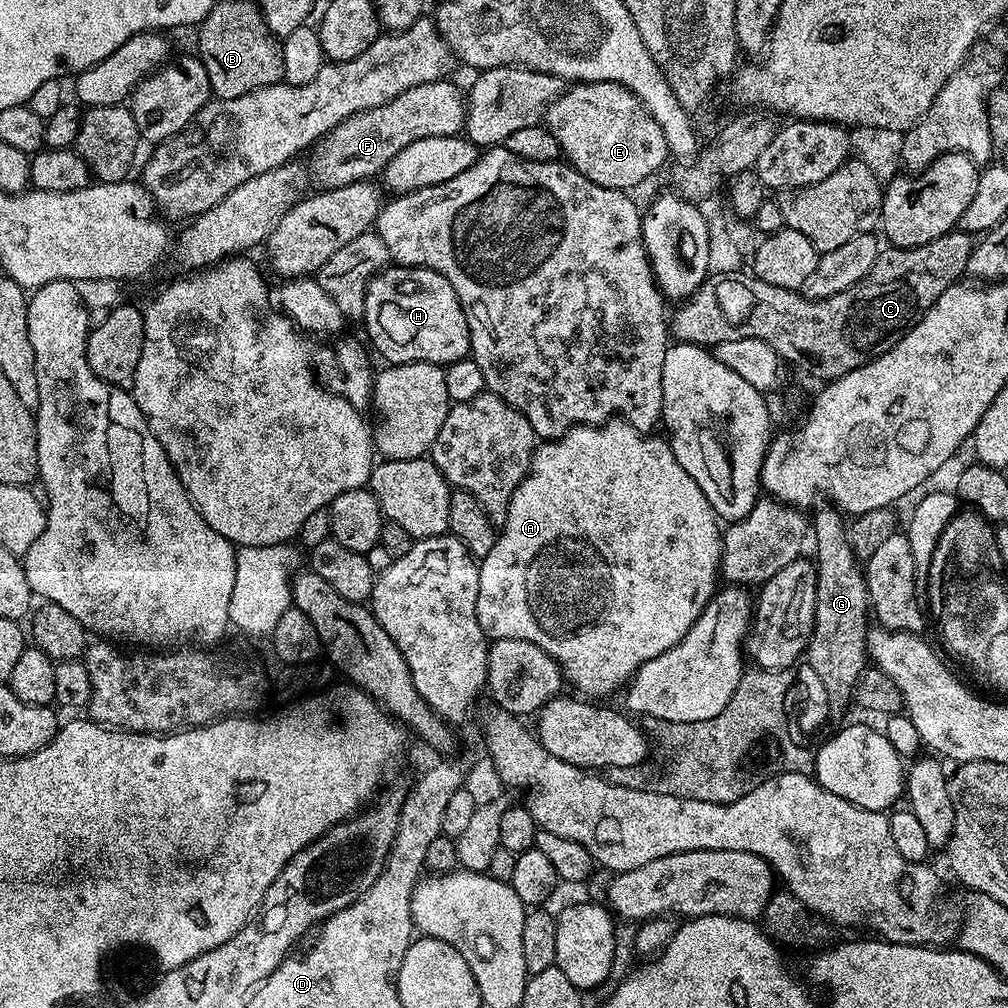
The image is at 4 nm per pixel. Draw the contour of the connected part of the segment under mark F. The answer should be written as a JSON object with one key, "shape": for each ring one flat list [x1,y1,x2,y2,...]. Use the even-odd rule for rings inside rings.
{"shape":[[451,79,426,82,398,94,382,106,362,110,334,126,311,149,312,161,307,161,313,185,321,189,341,188,350,182,372,180,383,173,384,168,400,150,422,138,455,136,464,127,466,96]]}

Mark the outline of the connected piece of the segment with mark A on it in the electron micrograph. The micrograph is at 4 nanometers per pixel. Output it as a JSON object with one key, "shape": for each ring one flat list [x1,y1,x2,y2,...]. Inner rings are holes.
{"shape":[[613,418,613,419,611,419,611,420,609,420,609,421,607,421,607,422,605,422,605,423,603,423,603,424,601,424,601,425,599,425,599,426,597,426,597,425,595,425,595,424,577,424,577,425,576,425,576,427,575,427,575,428,571,428,571,430,570,430,570,431,569,431,569,432,567,432,567,434,565,434,565,436,560,436,560,437,559,437,559,438,557,438,557,439,556,439,556,440,545,440,545,441,543,441,543,443,541,443,541,444,540,444,540,445,539,445,539,447,537,447,537,449,536,449,536,453,535,453,535,454,534,454,534,455,533,455,533,456,532,456,532,467,531,467,531,468,529,468,529,470,528,470,528,473,527,473,527,474,526,474,526,478,525,478,525,479,524,479,524,481,522,481,522,482,521,482,521,483,520,483,520,484,519,484,519,485,518,485,518,487,516,487,516,489,515,489,515,490,514,490,514,494,513,494,513,495,512,495,512,497,511,497,511,498,510,498,510,502,509,502,509,503,508,503,508,513,507,513,507,514,506,514,506,518,505,518,505,519,504,519,504,522,503,522,503,525,502,525,502,531,501,531,501,532,500,532,500,533,499,533,499,535,497,535,497,537,496,537,496,541,495,541,495,542,494,542,494,546,493,546,493,547,492,547,492,549,491,549,491,550,490,550,490,554,486,554,486,555,485,555,485,556,483,556,483,557,482,557,482,559,481,559,481,560,480,560,480,561,479,561,479,565,480,565,480,577,479,577,479,578,478,578,478,586,479,586,479,587,480,587,480,593,479,593,479,594,478,594,478,602,477,602,477,603,476,603,476,613,477,613,477,614,478,614,478,622,479,622,479,623,480,623,480,625,481,625,481,626,482,626,482,630,483,630,483,631,484,631,484,635,485,635,485,636,487,636,487,637,489,637,489,638,491,638,491,639,492,639,492,640,501,640,501,639,502,639,502,638,518,638,518,639,519,639,519,640,525,640,525,641,526,641,526,642,534,642,534,646,538,646,538,647,539,647,539,648,541,648,541,649,542,649,542,650,546,650,546,654,550,654,550,658,554,658,554,662,555,662,555,663,556,663,556,664,559,664,559,665,560,665,560,670,561,670,561,672,563,672,563,674,564,674,564,678,565,678,565,681,567,681,567,683,568,683,568,684,569,684,569,685,571,685,571,684,573,684,573,686,574,686,574,687,576,687,576,688,577,688,577,690,578,690,578,691,580,691,580,692,577,692,577,693,580,693,580,694,583,694,583,695,584,695,584,696,585,696,585,697,588,697,588,698,604,698,604,697,600,697,600,696,608,696,608,695,610,695,610,694,611,694,611,692,616,692,616,691,617,691,617,692,616,692,616,693,619,693,619,692,620,692,620,691,621,691,621,689,623,689,623,688,624,688,624,687,625,687,625,685,627,685,627,684,628,684,628,683,629,683,629,681,631,681,631,679,632,679,632,677,633,677,633,676,635,676,635,674,636,674,636,672,637,672,637,671,638,671,638,670,639,670,639,668,641,668,641,666,642,666,642,665,643,665,643,664,645,664,645,663,646,663,646,662,650,662,650,658,658,658,658,654,662,654,662,653,663,653,663,652,665,652,665,651,666,651,666,650,670,650,670,646,674,646,674,645,675,645,675,644,676,644,676,643,677,643,677,642,678,642,678,641,679,641,679,640,680,640,680,639,682,639,682,637,683,637,683,636,684,636,684,635,686,635,686,633,688,633,688,631,689,631,689,630,690,630,690,626,694,626,694,622,695,622,695,621,696,621,696,620,697,620,697,619,698,619,698,617,699,617,699,616,700,616,700,615,701,615,701,614,702,614,702,610,703,610,703,609,704,609,704,607,705,607,705,606,707,606,707,605,708,605,708,604,709,604,709,602,711,602,711,600,712,600,712,597,713,597,713,595,714,595,714,593,715,593,715,592,716,592,716,591,717,591,717,588,718,588,718,583,717,583,717,584,716,584,716,576,717,576,717,580,718,580,718,573,719,573,719,572,720,572,720,571,721,571,721,566,720,566,720,558,721,558,721,554,720,554,720,545,721,545,721,543,722,543,722,524,721,524,721,521,720,521,720,520,719,520,719,519,718,519,718,517,717,517,717,515,716,515,716,512,715,512,715,510,713,510,713,509,712,509,712,507,711,507,711,506,710,506,710,502,706,502,706,494,702,494,702,490,701,490,701,489,700,489,700,487,698,487,698,482,694,482,694,478,690,478,690,474,686,474,686,470,682,470,682,465,681,465,681,464,680,464,680,463,679,463,679,462,678,462,678,458,674,458,674,450,673,450,673,449,672,449,672,445,671,445,671,443,669,443,669,441,668,441,668,440,667,440,667,439,664,439,664,438,661,438,661,440,659,440,659,438,658,438,658,437,656,437,656,434,645,434,645,433,642,433,642,432,640,432,640,431,639,431,639,430,638,430,638,429,636,429,636,428,635,428,635,427,634,427,634,426,630,426,630,425,629,425,629,424,628,424,628,421,627,421,627,420,625,420,625,419,623,419,623,418]]}

